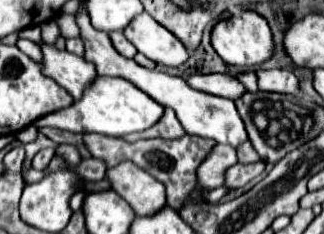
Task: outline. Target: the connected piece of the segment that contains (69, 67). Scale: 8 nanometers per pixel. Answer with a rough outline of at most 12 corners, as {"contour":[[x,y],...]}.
{"contour":[[45,41],[41,71],[73,99],[97,77],[83,57],[59,51]]}

